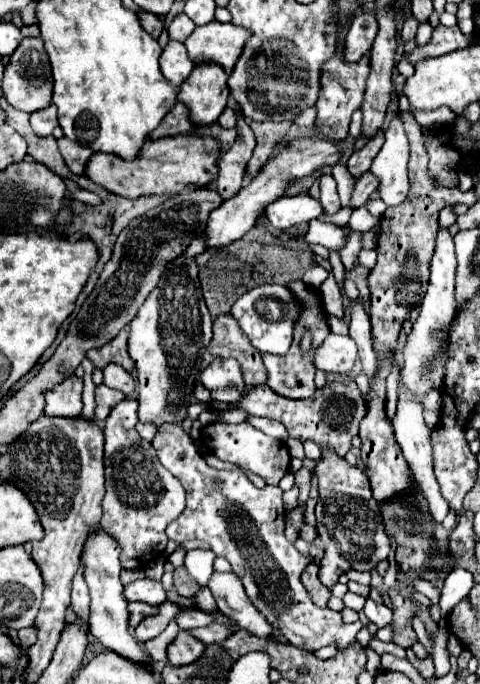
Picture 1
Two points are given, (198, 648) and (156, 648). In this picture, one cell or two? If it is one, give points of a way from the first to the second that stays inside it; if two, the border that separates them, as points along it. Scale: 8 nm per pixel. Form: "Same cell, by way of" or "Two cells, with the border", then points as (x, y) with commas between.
Two cells, with the border (167, 663), (168, 657), (166, 650), (168, 644), (170, 644), (170, 642), (172, 642), (172, 640), (178, 635), (179, 629)

